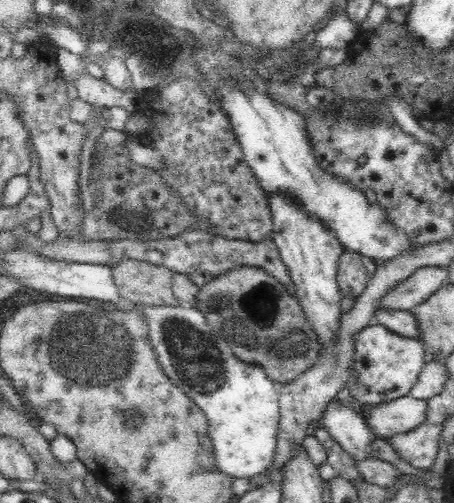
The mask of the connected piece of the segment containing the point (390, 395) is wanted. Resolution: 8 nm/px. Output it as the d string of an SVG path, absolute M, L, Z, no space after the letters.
M373 322L356 336L355 382L350 396L357 406L391 401L409 394L425 365L424 342L416 338L400 336L387 326Z

